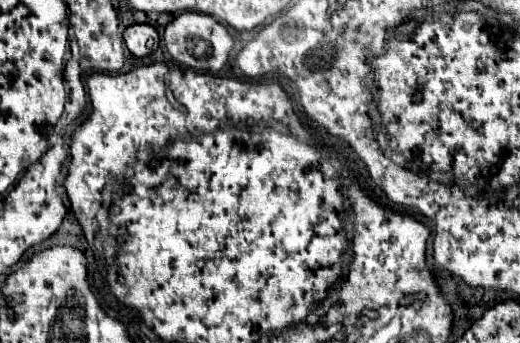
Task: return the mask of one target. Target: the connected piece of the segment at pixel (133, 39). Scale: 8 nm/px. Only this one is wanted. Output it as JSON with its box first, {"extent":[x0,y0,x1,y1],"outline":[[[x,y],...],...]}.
{"extent":[124,24,158,58],"outline":[[[134,24],[126,28],[124,42],[136,58],[144,58],[158,48],[158,32],[150,24]]]}

